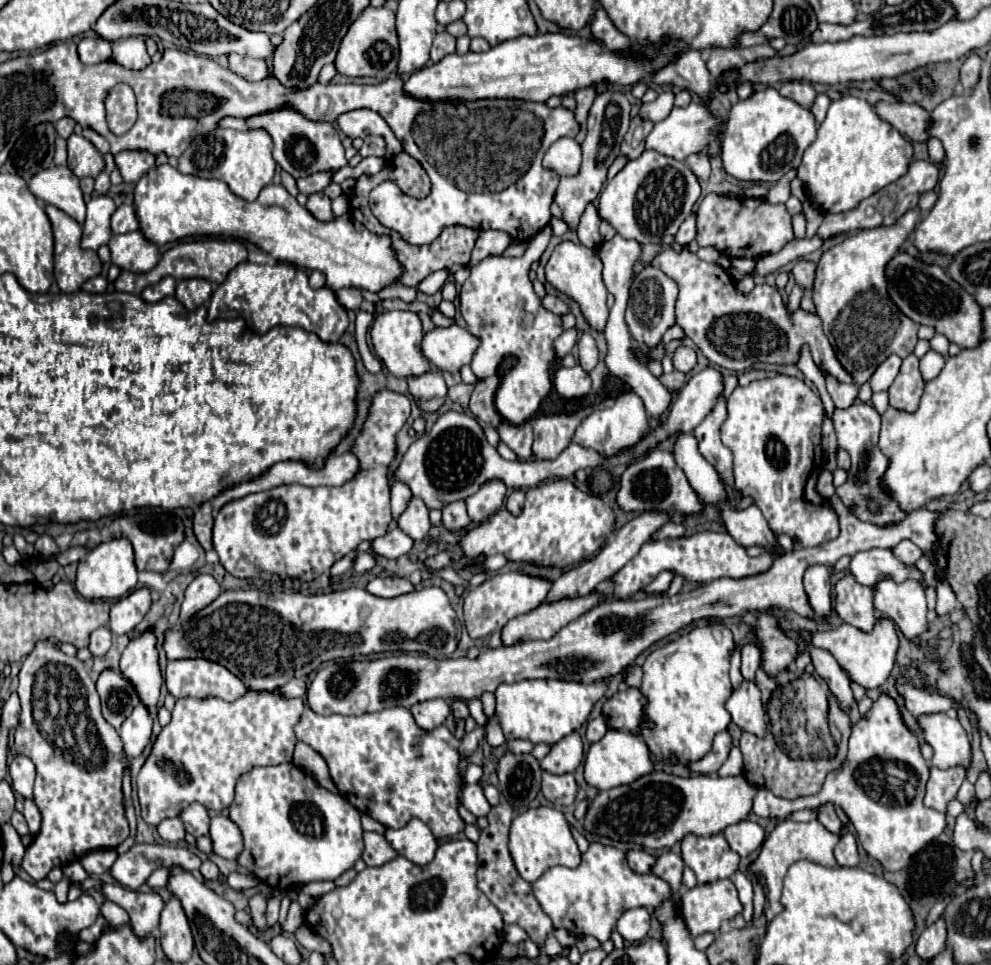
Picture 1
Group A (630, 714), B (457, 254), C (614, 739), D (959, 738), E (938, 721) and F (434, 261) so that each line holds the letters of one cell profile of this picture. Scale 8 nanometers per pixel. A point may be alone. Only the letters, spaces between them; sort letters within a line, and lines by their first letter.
A
B F
C
D E

